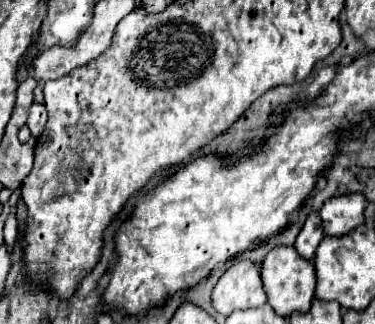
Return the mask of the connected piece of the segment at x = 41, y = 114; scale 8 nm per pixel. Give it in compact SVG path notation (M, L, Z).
M32 103L26 125L28 125L28 129L30 129L30 133L32 133L32 137L34 137L34 139L38 139L38 137L40 137L42 129L44 129L44 125L46 125L46 119L48 119L46 107L44 107L42 103Z

